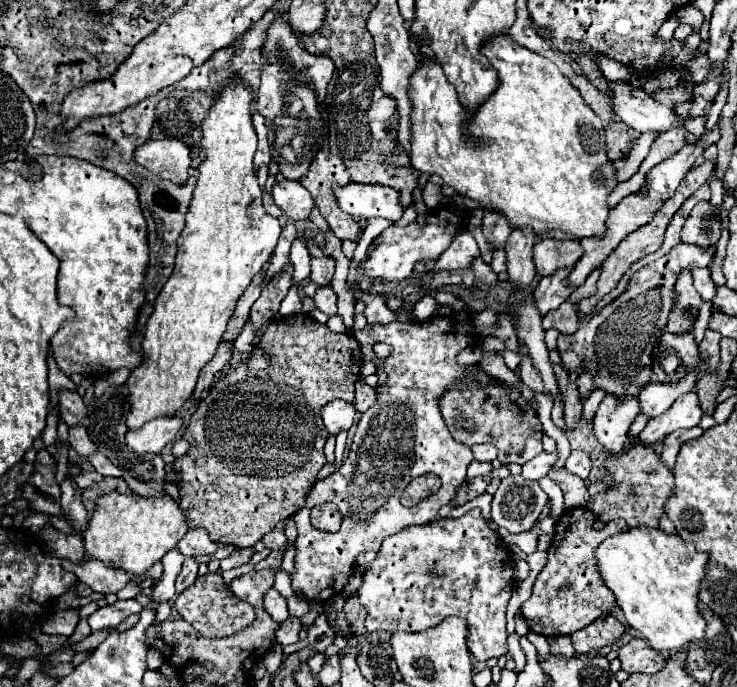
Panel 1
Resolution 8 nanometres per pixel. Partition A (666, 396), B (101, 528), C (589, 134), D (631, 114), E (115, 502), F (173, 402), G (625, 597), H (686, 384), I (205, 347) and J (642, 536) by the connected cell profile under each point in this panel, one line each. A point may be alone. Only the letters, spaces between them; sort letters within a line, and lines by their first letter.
A H
B E
C
D
F I
G J

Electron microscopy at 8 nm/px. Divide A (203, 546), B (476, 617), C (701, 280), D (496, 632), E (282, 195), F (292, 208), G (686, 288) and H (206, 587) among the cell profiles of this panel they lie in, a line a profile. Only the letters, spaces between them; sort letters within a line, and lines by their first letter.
A
B D
C
E F
G
H

